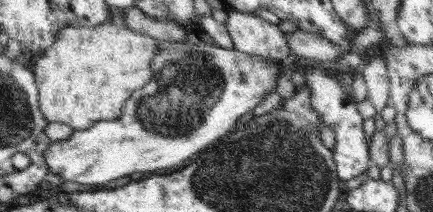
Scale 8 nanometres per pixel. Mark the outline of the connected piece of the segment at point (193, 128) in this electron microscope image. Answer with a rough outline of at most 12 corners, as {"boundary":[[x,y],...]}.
{"boundary":[[162,42],[121,117],[51,141],[101,185],[176,167],[277,89],[288,61]]}

